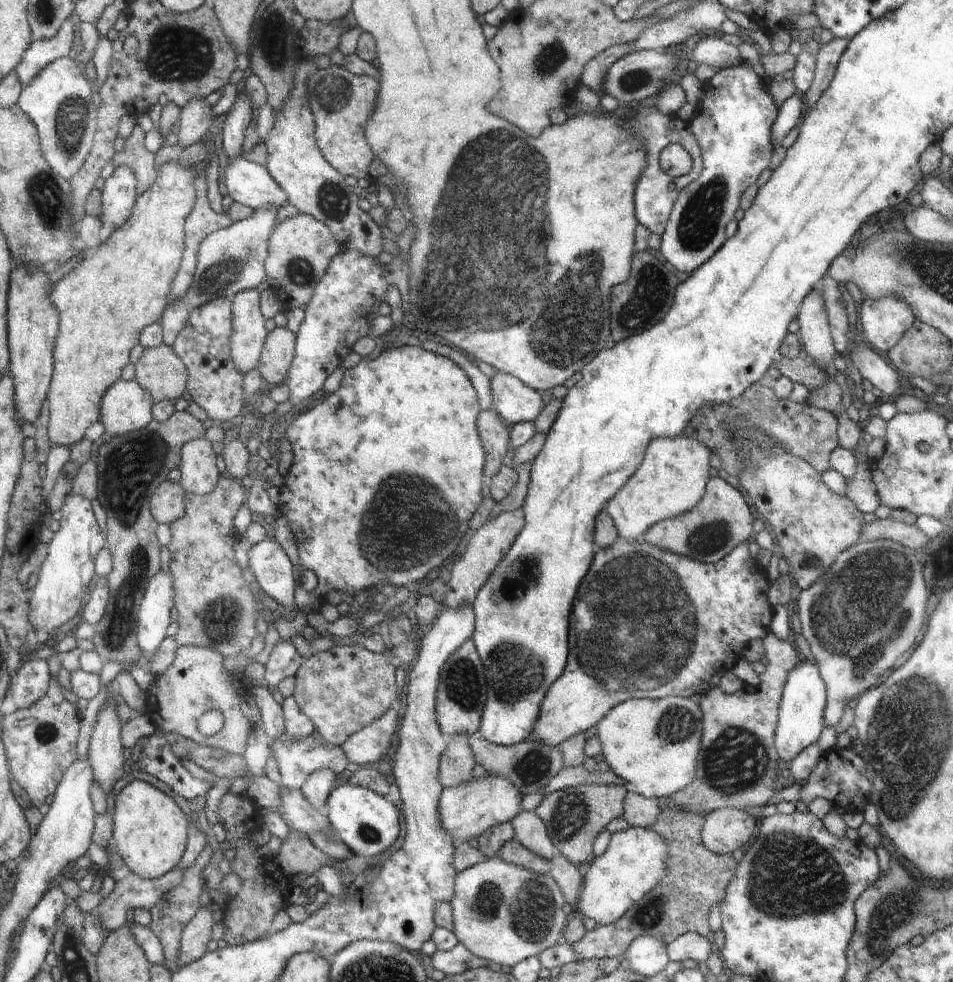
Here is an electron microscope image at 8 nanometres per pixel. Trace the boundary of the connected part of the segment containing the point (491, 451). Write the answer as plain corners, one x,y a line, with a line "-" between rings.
495,410
480,412
479,438
484,438
484,450
488,450
488,477
496,476
501,469
502,458
508,452
508,444
511,444
510,430
508,426
496,416

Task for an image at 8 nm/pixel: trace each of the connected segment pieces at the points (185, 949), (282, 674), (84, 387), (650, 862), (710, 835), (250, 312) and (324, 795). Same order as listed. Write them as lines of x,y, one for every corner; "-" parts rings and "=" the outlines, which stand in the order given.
210,904
200,908
191,925
186,926
180,942
180,966
199,960
206,954
211,941
212,927
215,925
=
280,640
274,646
266,667
264,680
266,687
272,694
274,688
287,678
294,678
300,668
299,656
296,648
290,641
=
176,162
160,166
156,186
139,196
132,217
124,226
100,246
96,253
88,255
61,281
54,284
50,300
60,310
60,333
56,342
56,373
53,378
50,404
49,437
54,446
71,448
86,438
86,432
96,422
103,421
102,398
123,379
126,368
132,363
132,350
141,344
144,330
160,321
160,316
168,304
170,284
180,268
180,258
184,252
184,224
186,216
194,206
195,166
182,168
=
628,827
612,833
608,849
602,856
594,857
583,870
583,884
574,913
594,920
597,926
618,922
640,898
651,893
652,888
666,874
670,850
666,840
654,830
=
725,807
712,810
703,824
703,844
714,854
732,854
750,842
756,822
745,809
=
258,289
242,291
234,295
231,299
232,314
234,315
234,325
231,335
231,359
232,364
242,372
244,376
249,371
259,365
260,352
264,348
264,338
266,338
266,328
264,328
264,318
260,314
260,300
258,300
=
320,768
307,779
307,783
300,790
306,800
314,806
321,815
327,815
327,801
334,789
336,775
330,768

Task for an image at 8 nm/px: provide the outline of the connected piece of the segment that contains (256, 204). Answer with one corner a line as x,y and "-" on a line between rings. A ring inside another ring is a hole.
243,155
222,160
220,180
226,185
228,196
253,210
280,209
287,200
265,166
249,162

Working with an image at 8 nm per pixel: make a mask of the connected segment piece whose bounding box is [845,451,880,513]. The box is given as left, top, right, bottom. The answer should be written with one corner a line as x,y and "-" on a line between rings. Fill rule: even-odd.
857,451
856,458
856,474
852,474
852,478
846,480
846,495
860,512
875,513
880,506
880,498
876,492
874,485
874,472
868,468
867,460

